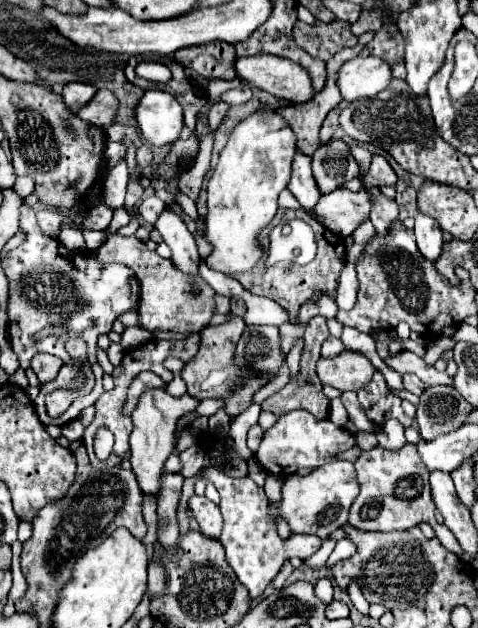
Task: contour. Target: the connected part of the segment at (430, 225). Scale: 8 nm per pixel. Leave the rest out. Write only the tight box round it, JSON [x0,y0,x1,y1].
[416,214,442,262]

